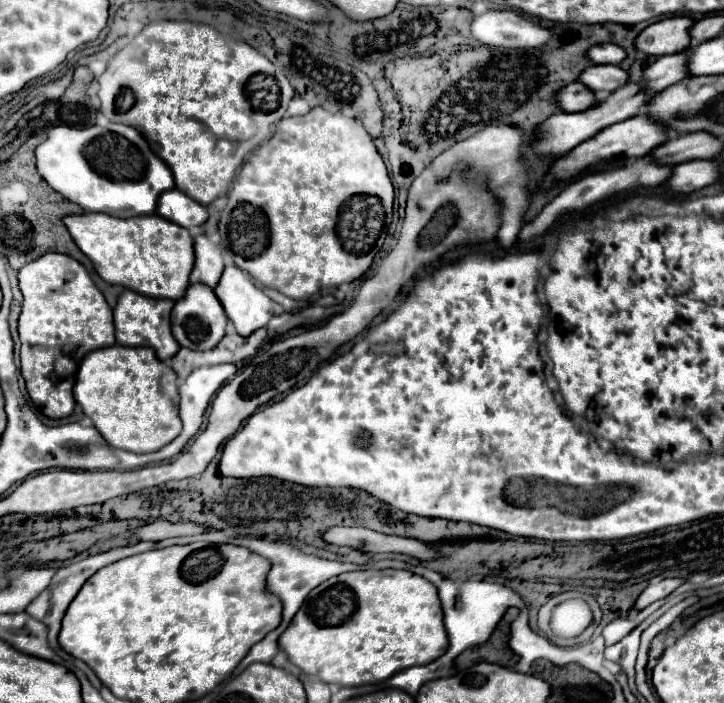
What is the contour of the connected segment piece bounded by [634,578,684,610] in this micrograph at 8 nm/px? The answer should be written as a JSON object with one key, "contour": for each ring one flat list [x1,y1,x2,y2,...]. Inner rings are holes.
{"contour":[[664,578,664,580,656,580,652,582,636,600,634,604,634,610,644,610,646,606,650,606,652,602,656,600,662,600,666,598,670,592,674,592,684,580,678,580,678,578]]}

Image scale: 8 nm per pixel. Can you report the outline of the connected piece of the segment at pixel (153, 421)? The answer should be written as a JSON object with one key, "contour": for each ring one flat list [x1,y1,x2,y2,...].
{"contour":[[114,344,90,352,80,362,74,398,82,412,92,418,98,432,106,436,106,442,128,452,156,452,170,444,182,430,176,374,146,346,130,348]]}

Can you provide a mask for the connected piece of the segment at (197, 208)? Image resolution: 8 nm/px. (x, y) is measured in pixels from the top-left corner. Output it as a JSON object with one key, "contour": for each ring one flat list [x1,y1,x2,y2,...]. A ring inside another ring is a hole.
{"contour":[[174,188,170,192,164,192,160,196,156,214,160,214,166,220,174,220,176,224,182,224,184,228,202,226,206,222,206,218,208,218,206,206,202,206,194,198,186,196,178,188]]}

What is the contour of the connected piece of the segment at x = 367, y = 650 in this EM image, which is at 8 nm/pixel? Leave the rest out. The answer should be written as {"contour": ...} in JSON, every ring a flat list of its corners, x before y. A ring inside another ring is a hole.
{"contour":[[408,570,344,574,316,586,278,638,290,662,304,674,338,686,380,684,400,670,434,662,446,652,448,638,434,584]]}

